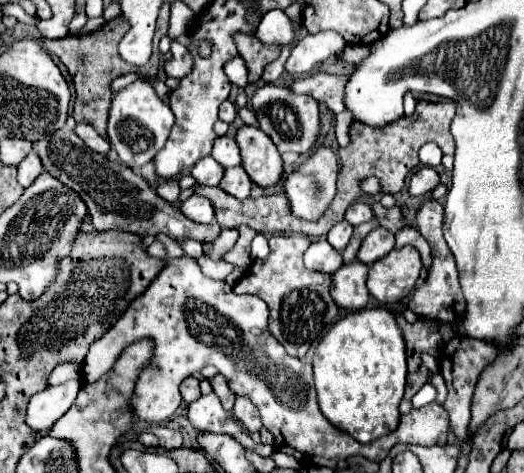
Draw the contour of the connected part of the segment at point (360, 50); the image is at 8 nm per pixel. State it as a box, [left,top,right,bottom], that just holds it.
[344,44,369,65]

